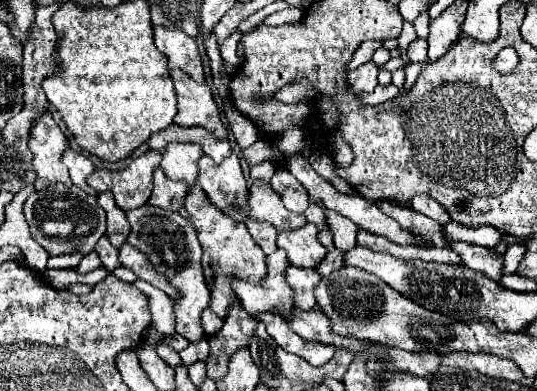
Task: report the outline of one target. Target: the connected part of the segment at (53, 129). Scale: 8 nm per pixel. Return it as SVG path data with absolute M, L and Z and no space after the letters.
M49 112L43 114L39 122L35 122L29 146L33 152L33 166L37 172L35 190L43 190L55 182L71 186L69 170L61 162L61 156L69 148L69 142Z

